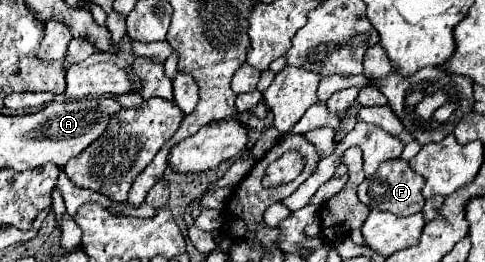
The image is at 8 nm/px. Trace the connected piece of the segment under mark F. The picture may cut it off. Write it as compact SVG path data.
M394 159L394 161L382 163L372 179L364 179L360 183L358 197L370 209L390 211L390 213L394 213L398 217L408 217L408 215L414 215L414 213L422 211L422 207L424 207L424 201L426 201L424 195L422 195L424 183L426 181L422 177L418 177L404 159Z

